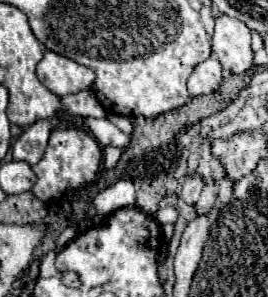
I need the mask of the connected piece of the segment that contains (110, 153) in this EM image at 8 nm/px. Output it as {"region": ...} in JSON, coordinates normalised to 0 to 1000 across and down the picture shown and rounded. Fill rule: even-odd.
{"region":[[[399,492],[392,505],[384,505],[384,552],[392,552],[392,566],[422,566],[429,552],[437,552],[437,539],[444,539],[444,525],[451,525],[451,498],[429,498],[429,492]]]}

